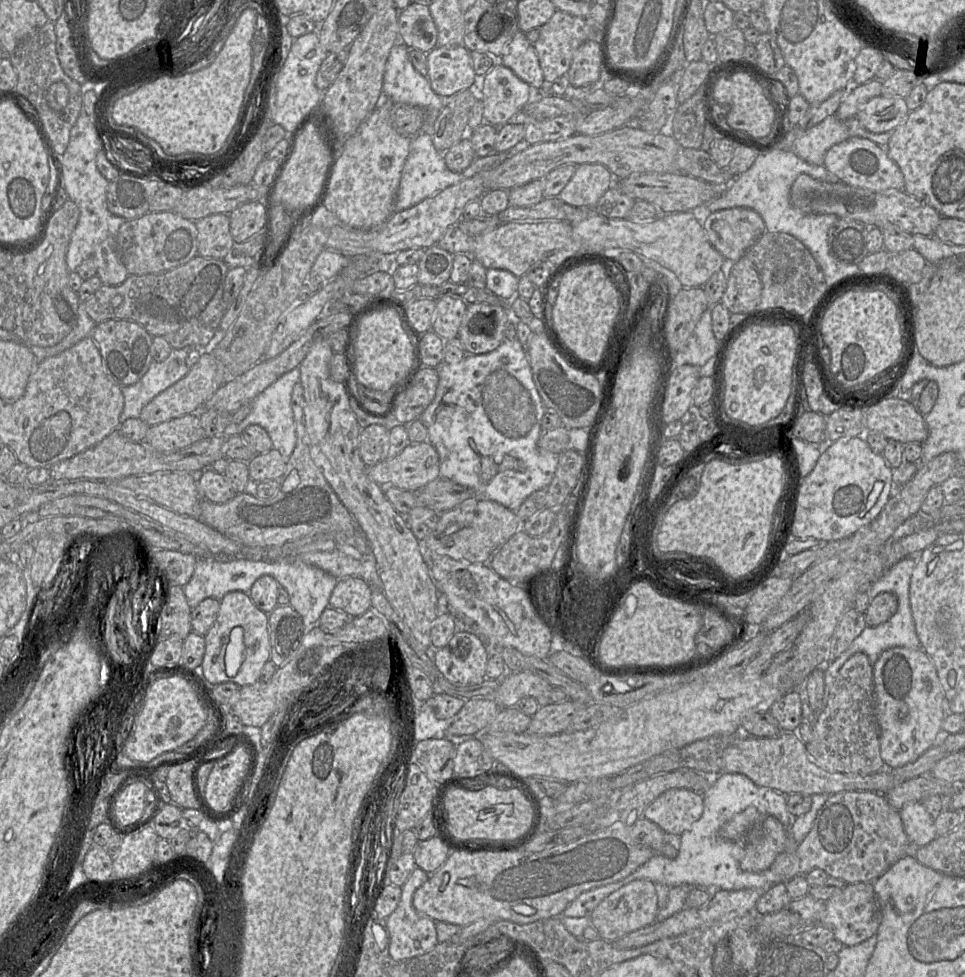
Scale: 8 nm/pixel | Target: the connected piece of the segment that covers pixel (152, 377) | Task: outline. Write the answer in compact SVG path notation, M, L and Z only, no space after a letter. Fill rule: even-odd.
M189 346L181 349L172 348L164 361L152 361L147 372L135 384L121 386L124 406L119 417L120 424L130 418L139 418L144 406L188 373L190 368L187 367L185 359L193 349L196 348ZM172 361L177 361L179 368L176 372L168 373L167 368Z

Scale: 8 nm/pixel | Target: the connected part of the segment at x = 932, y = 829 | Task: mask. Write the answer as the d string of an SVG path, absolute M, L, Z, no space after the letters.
M911 802L899 810L904 831L911 845L919 848L937 837L935 816L928 812L921 802Z

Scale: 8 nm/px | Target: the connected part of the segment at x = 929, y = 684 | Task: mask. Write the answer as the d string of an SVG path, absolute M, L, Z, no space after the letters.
M922 649L884 651L873 664L873 681L880 755L887 769L899 768L915 761L944 736L944 691L934 663Z

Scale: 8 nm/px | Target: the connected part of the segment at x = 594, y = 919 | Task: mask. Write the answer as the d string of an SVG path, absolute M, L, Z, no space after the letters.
M647 879L634 880L605 897L589 916L599 938L614 942L624 935L653 924L658 913L656 884Z

